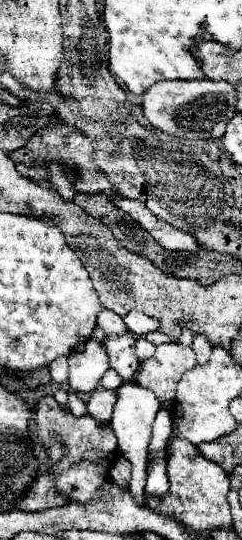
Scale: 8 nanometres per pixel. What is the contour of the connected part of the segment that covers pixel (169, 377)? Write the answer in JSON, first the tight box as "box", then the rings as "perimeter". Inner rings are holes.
{"box":[136,344,196,406],"perimeter":[[[160,344],[152,358],[140,362],[136,382],[152,390],[162,406],[170,406],[176,400],[178,380],[196,364],[192,348],[184,348],[182,344]]]}

